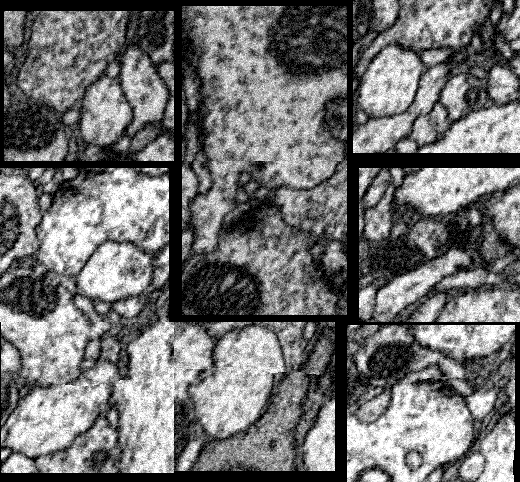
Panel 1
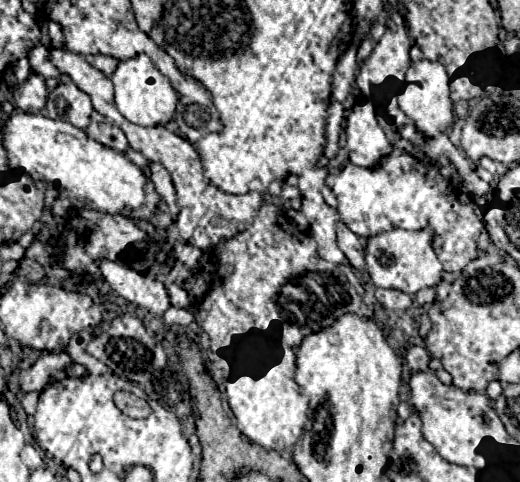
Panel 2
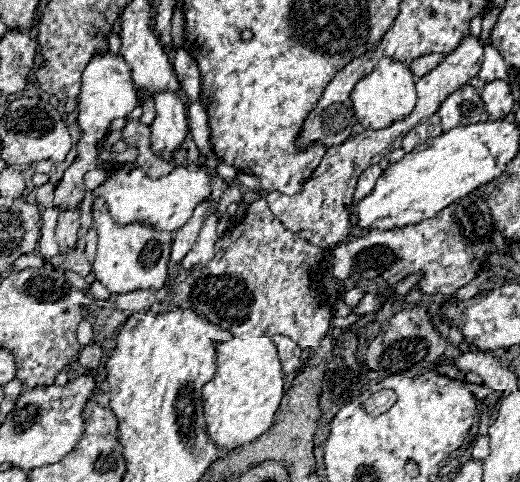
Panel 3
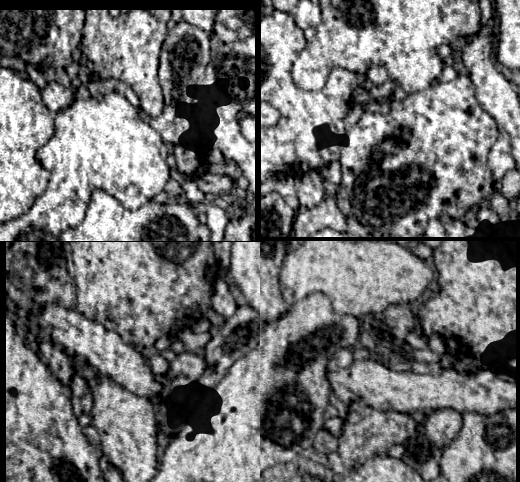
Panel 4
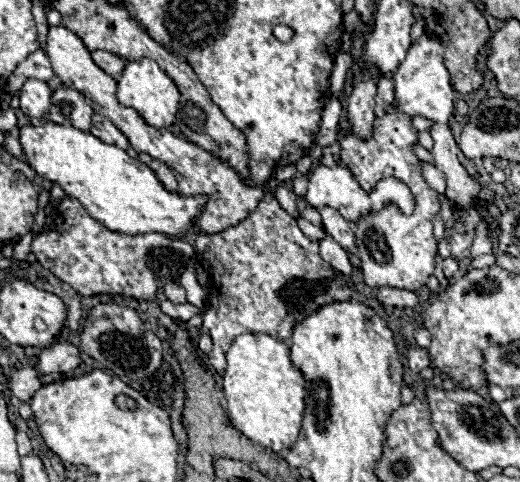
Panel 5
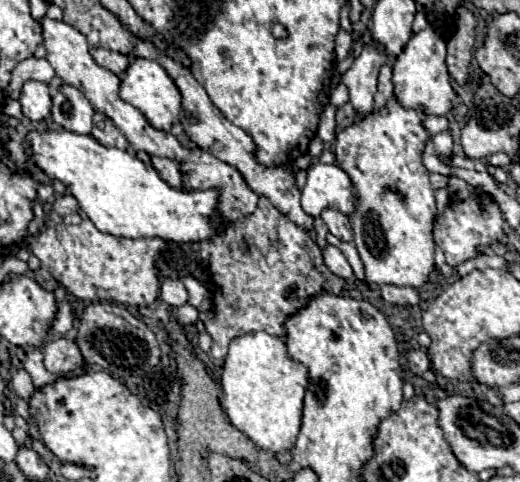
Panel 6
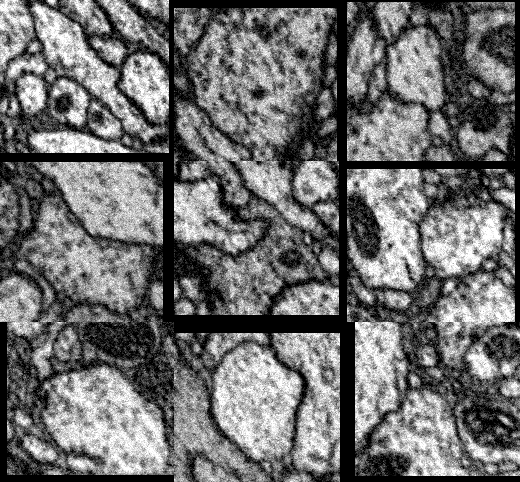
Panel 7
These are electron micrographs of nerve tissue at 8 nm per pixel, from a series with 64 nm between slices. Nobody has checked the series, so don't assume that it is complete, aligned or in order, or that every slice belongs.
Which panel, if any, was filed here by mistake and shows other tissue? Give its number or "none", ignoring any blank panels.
4

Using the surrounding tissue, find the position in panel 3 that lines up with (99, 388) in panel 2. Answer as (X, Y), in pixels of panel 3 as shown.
(409, 386)

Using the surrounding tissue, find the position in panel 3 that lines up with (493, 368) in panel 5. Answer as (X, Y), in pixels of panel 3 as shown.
(15, 366)

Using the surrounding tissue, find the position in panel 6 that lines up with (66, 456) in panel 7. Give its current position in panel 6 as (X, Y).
(60, 464)

